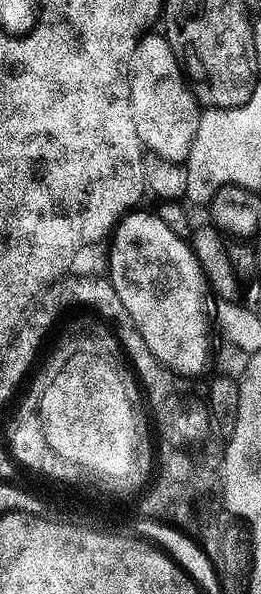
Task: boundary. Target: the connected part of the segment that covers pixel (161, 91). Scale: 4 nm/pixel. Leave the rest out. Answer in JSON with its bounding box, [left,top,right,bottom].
[126,34,202,162]

